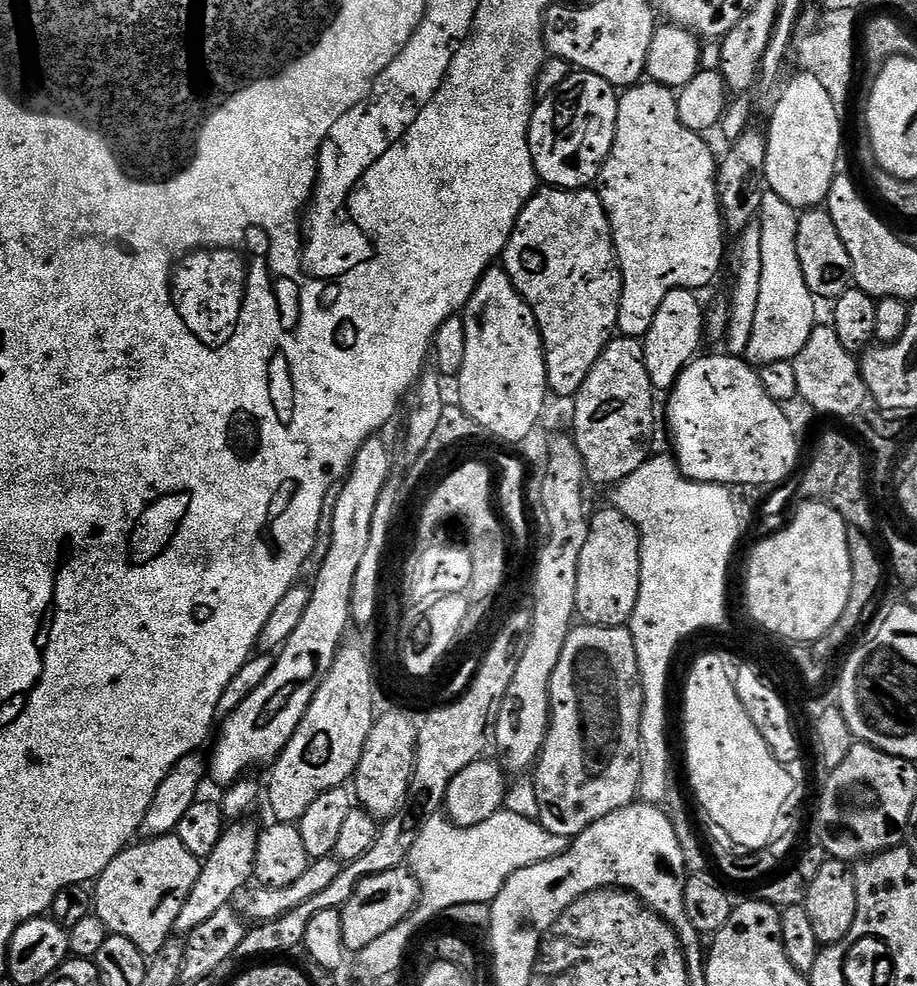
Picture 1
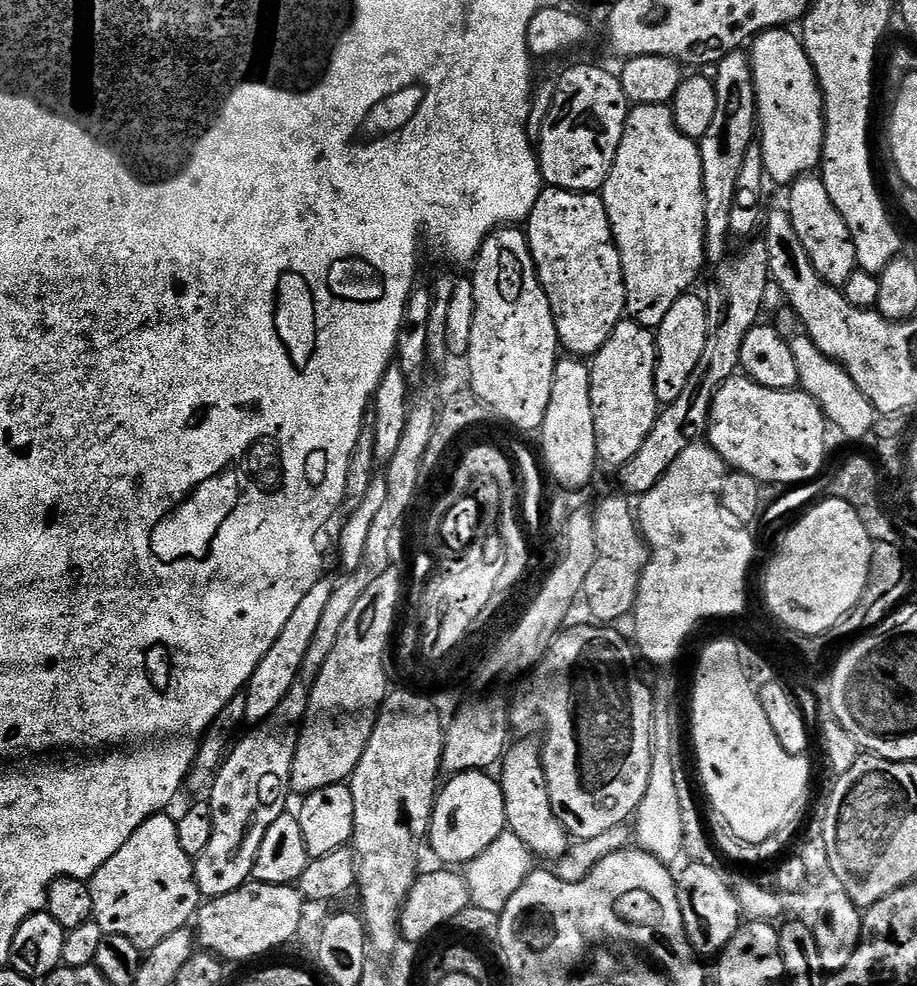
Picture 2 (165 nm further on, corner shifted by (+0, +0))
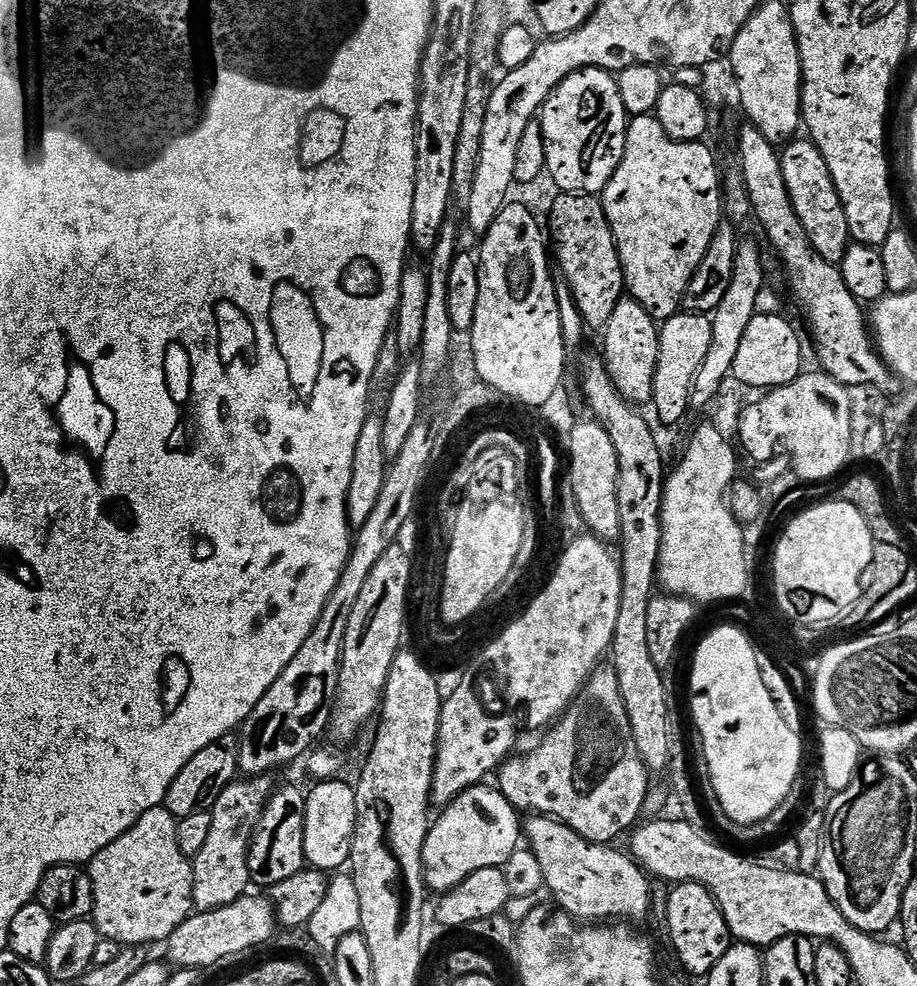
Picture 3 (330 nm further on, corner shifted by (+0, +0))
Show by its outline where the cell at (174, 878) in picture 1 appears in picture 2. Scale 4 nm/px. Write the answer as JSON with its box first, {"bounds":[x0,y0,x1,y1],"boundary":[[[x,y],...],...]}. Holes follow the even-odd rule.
{"bounds":[90,814,202,950],"boundary":[[[157,814],[146,818],[126,838],[126,846],[90,877],[94,898],[92,919],[106,934],[128,938],[141,950],[158,946],[158,942],[176,930],[189,927],[202,903],[193,861],[178,842],[173,817]]]}

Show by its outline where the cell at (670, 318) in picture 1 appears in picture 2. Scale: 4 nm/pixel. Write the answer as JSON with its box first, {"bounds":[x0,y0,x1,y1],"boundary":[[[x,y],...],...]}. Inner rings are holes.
{"bounds":[654,294,708,406],"boundary":[[[685,294],[670,306],[666,318],[662,318],[656,334],[656,377],[654,378],[654,394],[657,405],[663,406],[676,401],[686,390],[686,382],[690,382],[690,374],[698,366],[702,358],[702,350],[706,350],[706,334],[708,333],[708,301],[703,295]]]}

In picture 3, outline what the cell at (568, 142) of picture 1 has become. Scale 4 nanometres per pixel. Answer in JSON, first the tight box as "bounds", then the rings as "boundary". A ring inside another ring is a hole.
{"bounds":[538,68,630,196],"boundary":[[[583,68],[581,72],[570,74],[550,94],[540,109],[538,119],[545,141],[546,172],[548,176],[552,175],[553,182],[560,187],[559,191],[586,196],[603,193],[624,157],[630,119],[626,106],[622,106],[622,94],[618,94],[616,76],[601,68]]]}

